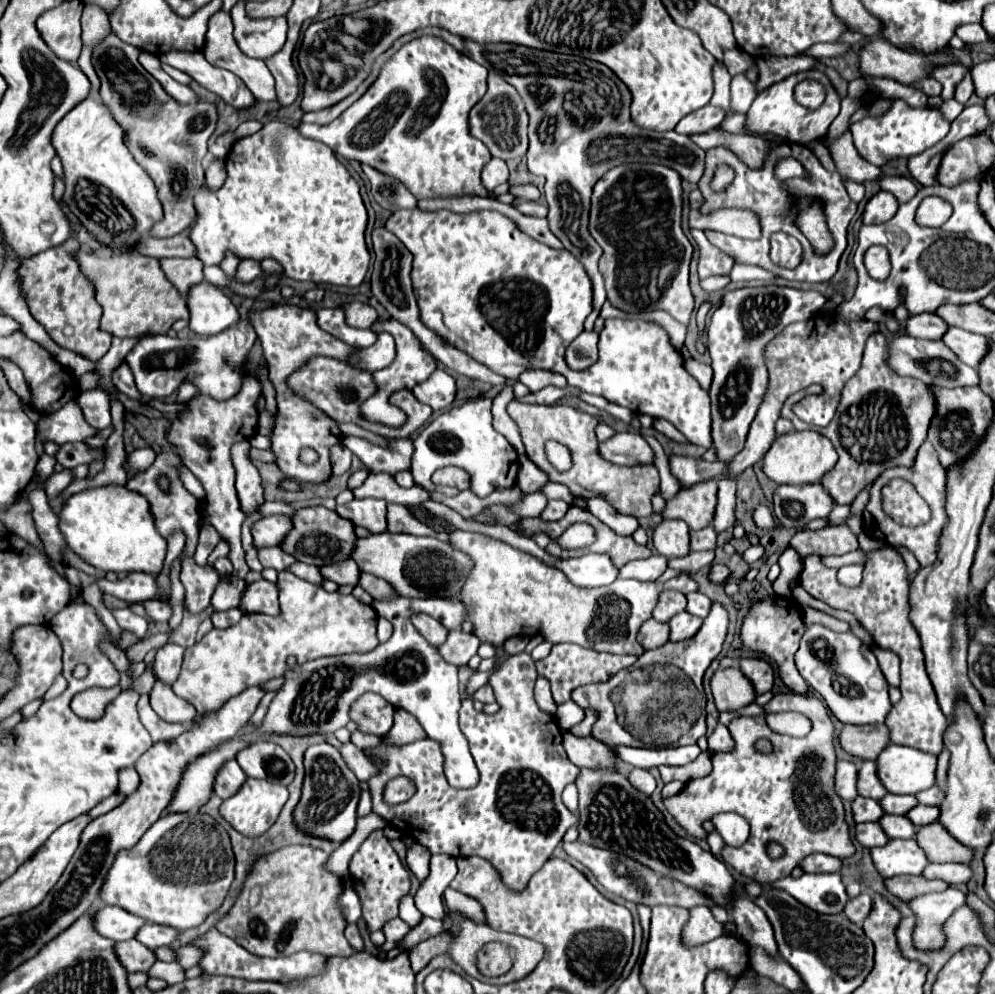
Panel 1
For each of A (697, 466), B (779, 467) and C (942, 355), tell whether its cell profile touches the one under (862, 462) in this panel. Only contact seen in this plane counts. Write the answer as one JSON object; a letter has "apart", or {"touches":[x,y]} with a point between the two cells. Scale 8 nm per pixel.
{"A":{"touches":[849,380]},"B":{"touches":[833,447]},"C":{"touches":[901,374]}}

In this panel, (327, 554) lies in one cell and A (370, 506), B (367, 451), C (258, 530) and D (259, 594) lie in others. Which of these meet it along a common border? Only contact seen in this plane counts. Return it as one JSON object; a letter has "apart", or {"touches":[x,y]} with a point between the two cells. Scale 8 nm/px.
{"A":{"touches":[345,517]},"B":"apart","C":{"touches":[289,532]},"D":"apart"}

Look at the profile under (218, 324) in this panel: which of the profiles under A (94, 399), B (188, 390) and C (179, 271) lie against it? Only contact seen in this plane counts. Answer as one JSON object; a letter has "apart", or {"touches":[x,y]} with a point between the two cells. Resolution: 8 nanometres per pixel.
{"A":"apart","B":"apart","C":{"touches":[193,285]}}

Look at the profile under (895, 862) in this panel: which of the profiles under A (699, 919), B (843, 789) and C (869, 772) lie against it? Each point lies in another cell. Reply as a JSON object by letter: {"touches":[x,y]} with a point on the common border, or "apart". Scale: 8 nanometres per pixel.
{"A":"apart","B":"apart","C":"apart"}

